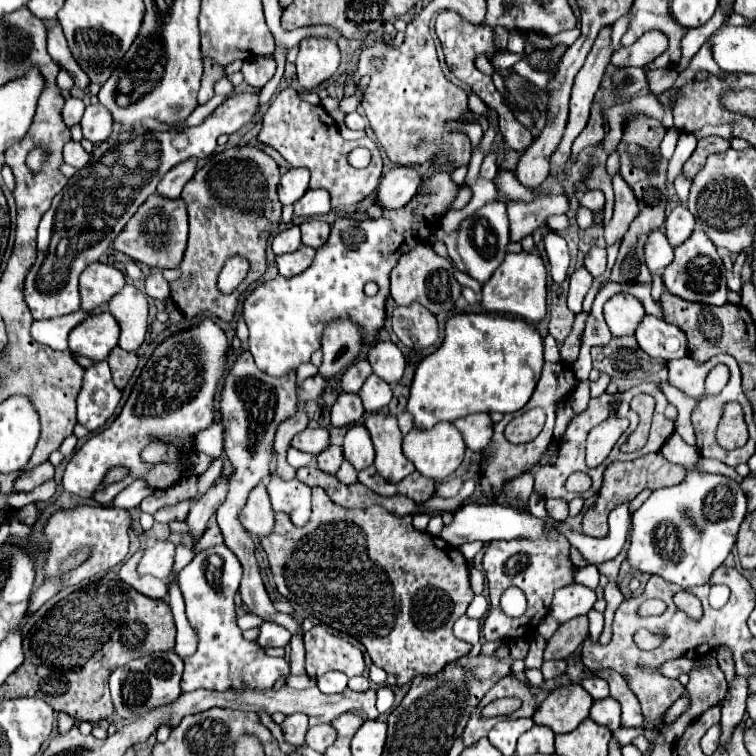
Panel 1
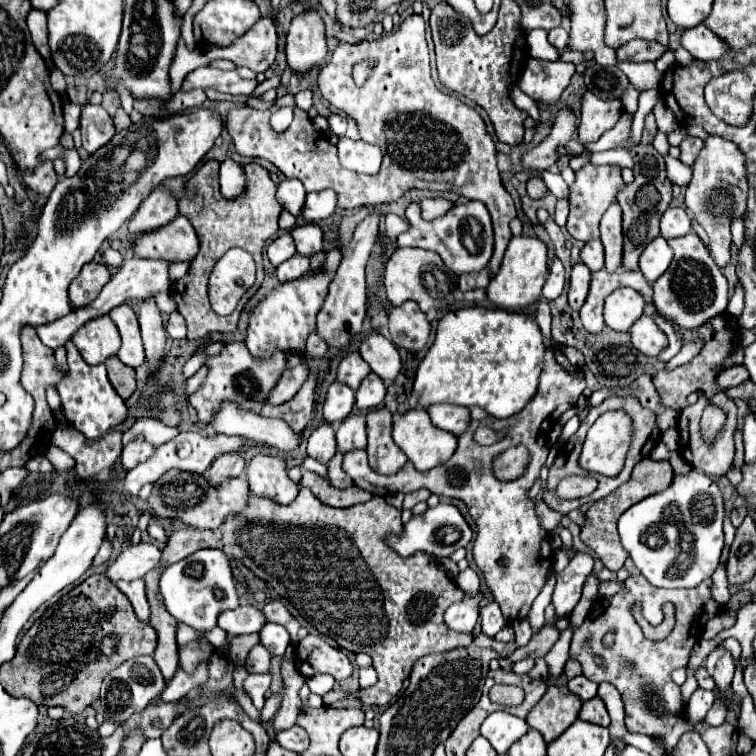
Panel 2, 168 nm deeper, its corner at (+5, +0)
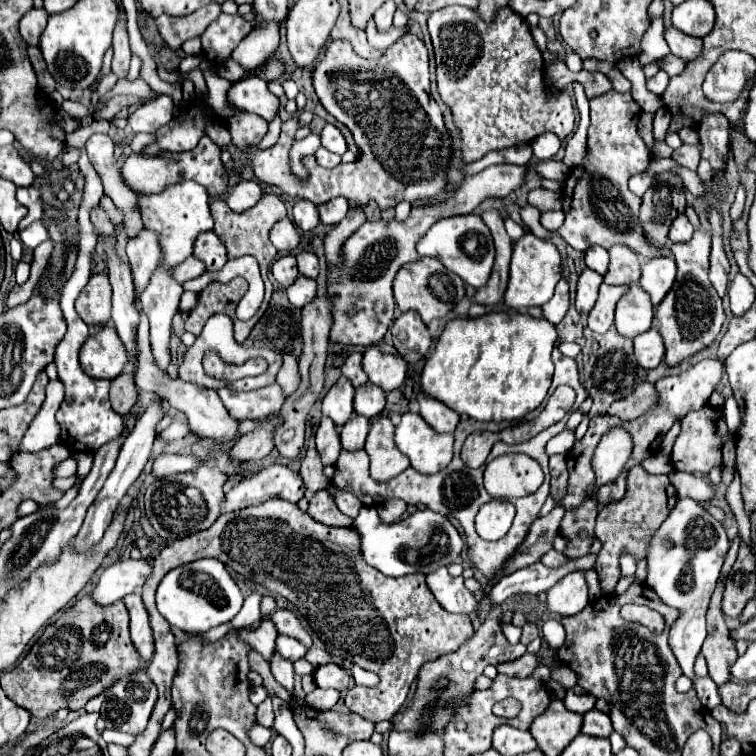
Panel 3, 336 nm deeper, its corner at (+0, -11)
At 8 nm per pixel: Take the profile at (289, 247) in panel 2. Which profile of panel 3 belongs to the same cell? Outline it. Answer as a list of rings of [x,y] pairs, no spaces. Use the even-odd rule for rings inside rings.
[[[292,253],[282,255],[274,261],[272,265],[272,275],[282,287],[290,287],[294,279],[298,277],[298,267],[296,267],[296,257]]]

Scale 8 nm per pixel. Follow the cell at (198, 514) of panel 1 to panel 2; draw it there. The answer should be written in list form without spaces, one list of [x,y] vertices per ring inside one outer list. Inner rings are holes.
[[[227,452],[215,458],[211,468],[207,470],[207,480],[219,484],[231,476],[239,476],[245,470],[245,458],[241,452]]]

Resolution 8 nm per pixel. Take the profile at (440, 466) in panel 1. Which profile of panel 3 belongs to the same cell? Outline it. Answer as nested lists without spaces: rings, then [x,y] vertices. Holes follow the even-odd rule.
[[[408,411],[402,415],[394,441],[418,473],[438,473],[452,461],[454,437],[432,431],[432,427],[428,427],[418,413]]]

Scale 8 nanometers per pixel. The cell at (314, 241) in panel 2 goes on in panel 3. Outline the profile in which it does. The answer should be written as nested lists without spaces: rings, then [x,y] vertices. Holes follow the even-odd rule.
[[[300,251],[296,255],[296,259],[298,259],[298,271],[300,271],[300,275],[310,277],[310,279],[318,277],[320,265],[318,265],[318,257],[312,251]]]

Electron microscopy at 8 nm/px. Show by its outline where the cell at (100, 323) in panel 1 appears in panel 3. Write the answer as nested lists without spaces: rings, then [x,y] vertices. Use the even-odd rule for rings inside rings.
[[[106,325],[90,335],[80,349],[84,373],[96,379],[114,379],[128,365],[128,353],[116,335],[116,329]]]

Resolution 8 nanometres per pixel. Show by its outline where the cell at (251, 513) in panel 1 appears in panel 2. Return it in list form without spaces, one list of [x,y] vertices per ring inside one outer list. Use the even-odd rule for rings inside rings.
[[[167,472],[153,484],[153,492],[149,494],[147,502],[153,508],[153,512],[161,518],[171,518],[171,520],[181,520],[187,526],[195,528],[219,528],[219,524],[225,520],[227,514],[237,512],[241,514],[247,506],[249,498],[249,487],[246,472],[233,480],[225,480],[219,486],[213,486],[207,482],[205,474],[195,474],[195,472]]]

